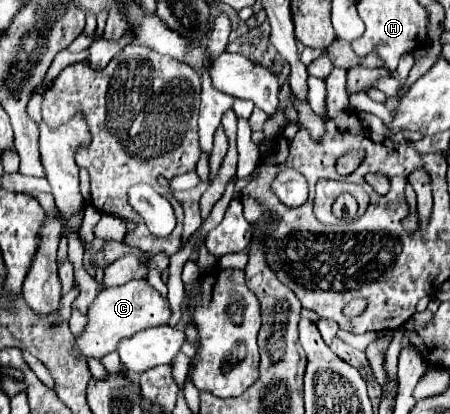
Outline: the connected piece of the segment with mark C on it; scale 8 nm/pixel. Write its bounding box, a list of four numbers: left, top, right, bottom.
[71,281,169,359]

